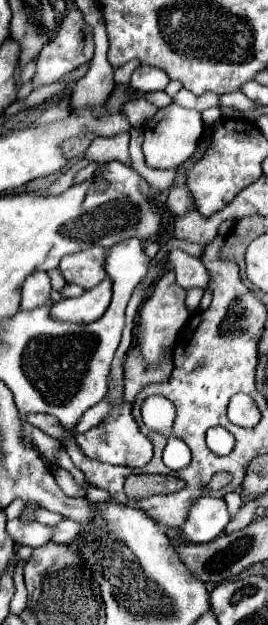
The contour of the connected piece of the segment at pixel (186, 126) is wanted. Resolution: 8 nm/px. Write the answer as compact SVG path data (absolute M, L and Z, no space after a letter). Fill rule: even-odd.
M172 102L168 106L160 108L154 118L160 118L160 120L144 128L142 152L144 152L146 164L152 169L170 170L170 168L176 168L186 158L190 158L194 154L194 150L198 148L198 140L200 140L200 136L204 132L202 130L200 112L182 108L182 106L178 106L178 104Z

